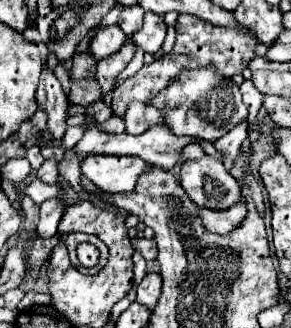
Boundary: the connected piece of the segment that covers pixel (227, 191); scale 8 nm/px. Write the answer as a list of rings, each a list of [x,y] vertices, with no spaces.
[[[205,154],[199,160],[187,160],[181,166],[181,186],[199,208],[227,208],[241,198],[237,180],[225,170],[221,160]]]

